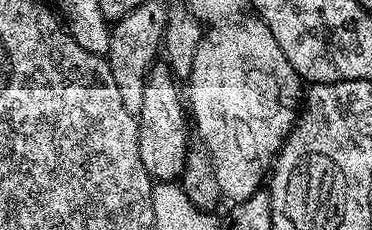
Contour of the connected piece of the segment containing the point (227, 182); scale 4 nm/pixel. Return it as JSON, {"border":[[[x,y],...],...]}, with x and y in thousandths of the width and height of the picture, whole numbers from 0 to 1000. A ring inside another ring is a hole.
{"border":[[[624,87],[562,126],[570,135],[538,170],[516,326],[500,343],[500,443],[524,578],[538,578],[535,613],[565,661],[594,848],[624,887],[683,852],[712,804],[715,761],[785,578],[812,461],[812,343],[780,296],[780,261],[747,209],[747,174],[737,174],[720,109],[696,87],[656,91]]]}

